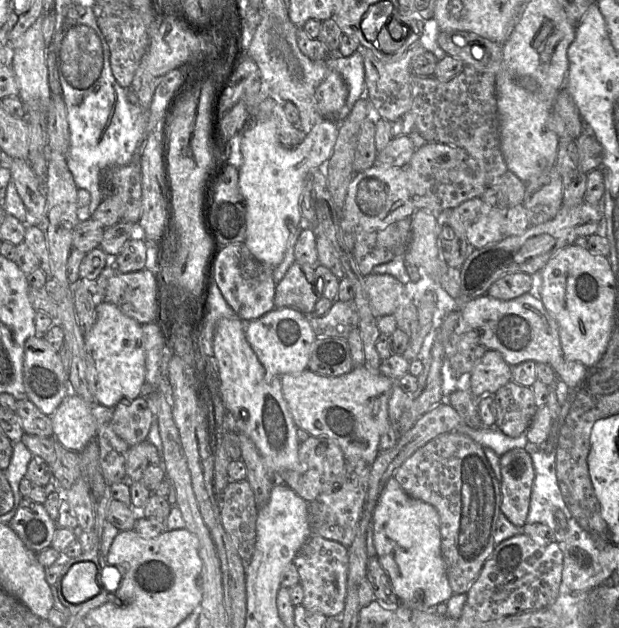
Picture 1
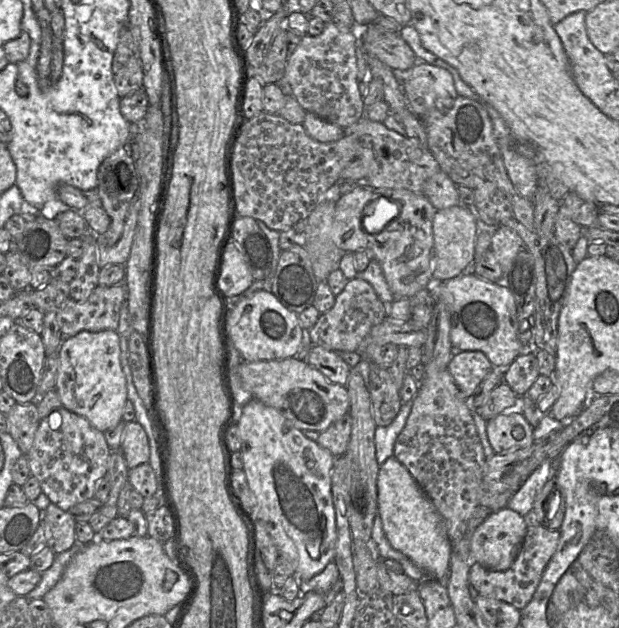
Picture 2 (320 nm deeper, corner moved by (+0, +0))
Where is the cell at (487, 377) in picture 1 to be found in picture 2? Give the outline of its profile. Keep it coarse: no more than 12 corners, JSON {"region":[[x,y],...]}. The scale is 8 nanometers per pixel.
{"region":[[454,350],[447,369],[469,399],[493,368],[477,350]]}

